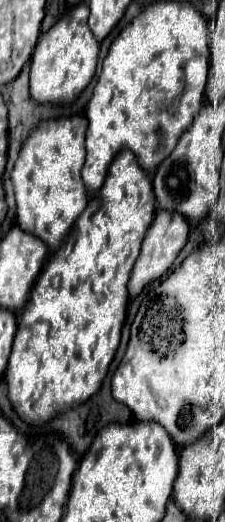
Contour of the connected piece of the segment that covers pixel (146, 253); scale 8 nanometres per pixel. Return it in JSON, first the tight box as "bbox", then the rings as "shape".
{"bbox":[129,212,189,300],"shape":[[[159,212],[155,216],[155,220],[153,220],[153,224],[151,224],[151,228],[149,228],[145,240],[143,240],[141,254],[135,262],[135,268],[133,268],[133,274],[131,274],[131,280],[129,280],[129,300],[137,298],[145,286],[149,286],[157,278],[161,278],[173,266],[177,254],[181,252],[181,248],[187,242],[187,232],[189,232],[189,222],[183,220],[181,214]]]}

